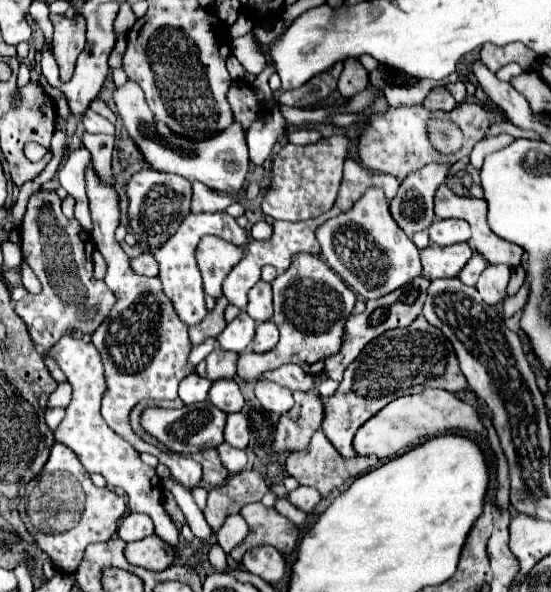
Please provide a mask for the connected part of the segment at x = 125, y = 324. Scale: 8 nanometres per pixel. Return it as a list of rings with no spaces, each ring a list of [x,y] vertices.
[[[91,164],[85,170],[85,184],[87,184],[87,198],[93,220],[93,240],[97,250],[103,254],[107,262],[105,284],[117,298],[115,306],[109,312],[109,318],[101,322],[91,340],[101,354],[105,366],[105,380],[107,380],[101,414],[105,422],[121,438],[125,438],[137,452],[147,452],[157,456],[159,462],[171,470],[173,480],[177,480],[185,488],[195,488],[201,482],[201,466],[193,458],[173,452],[161,452],[153,444],[147,444],[141,436],[133,432],[129,422],[129,414],[137,402],[177,398],[179,380],[193,372],[193,368],[187,364],[187,356],[191,352],[187,326],[177,318],[177,314],[173,314],[173,306],[165,298],[159,278],[147,278],[135,274],[129,266],[129,256],[115,240],[115,230],[119,226],[117,192],[97,176]]]

